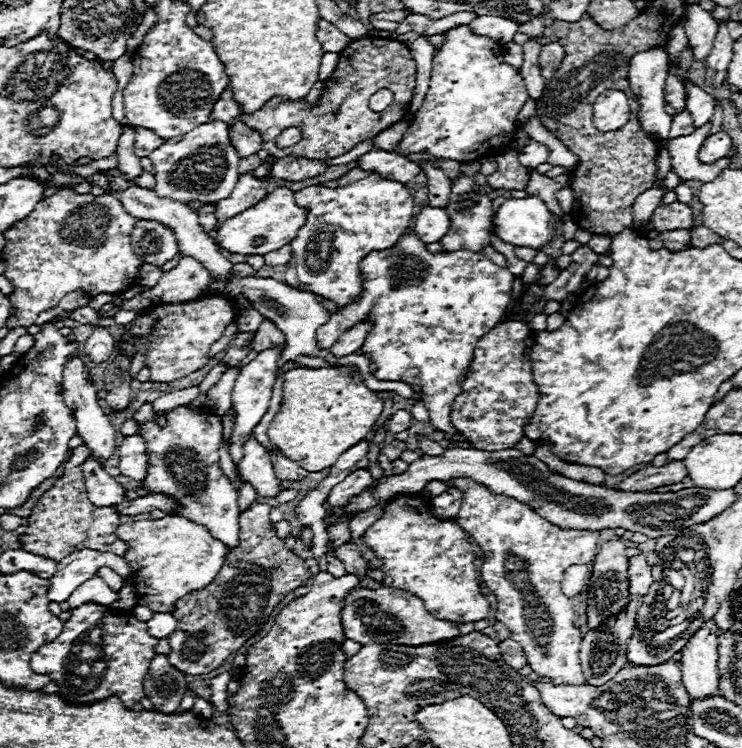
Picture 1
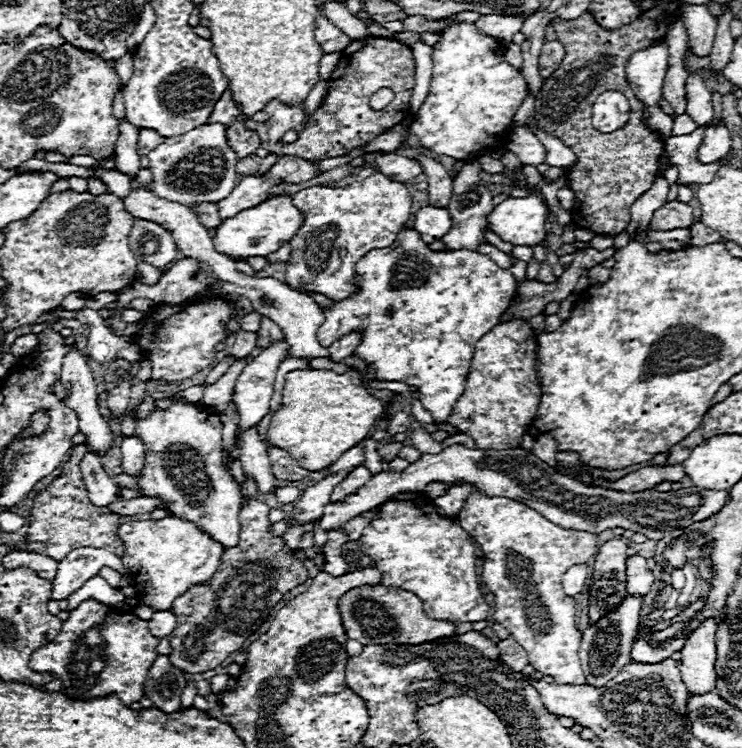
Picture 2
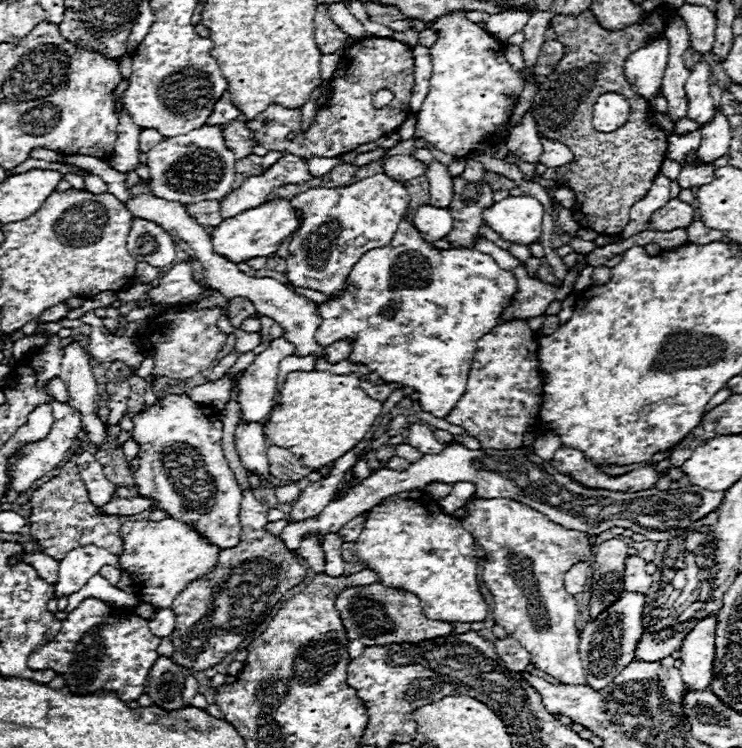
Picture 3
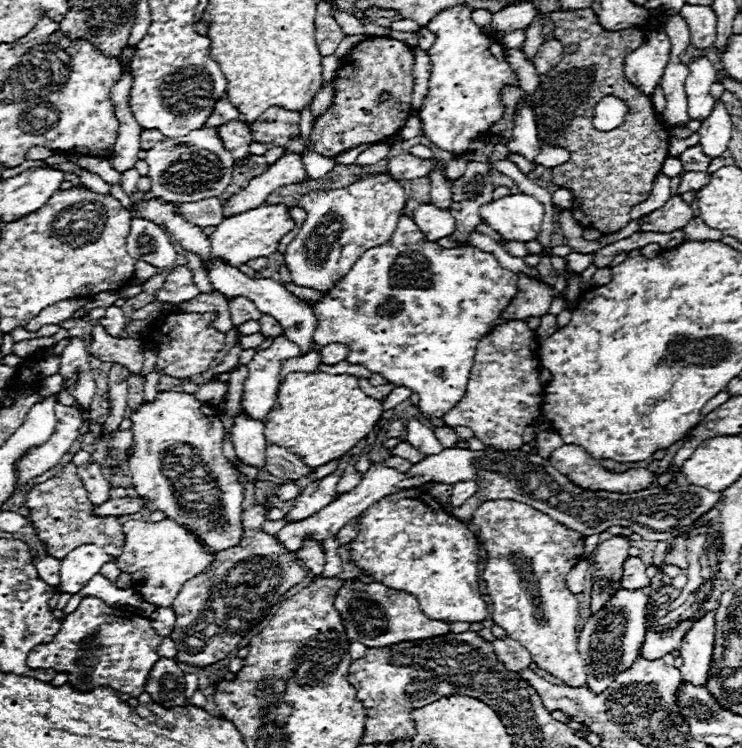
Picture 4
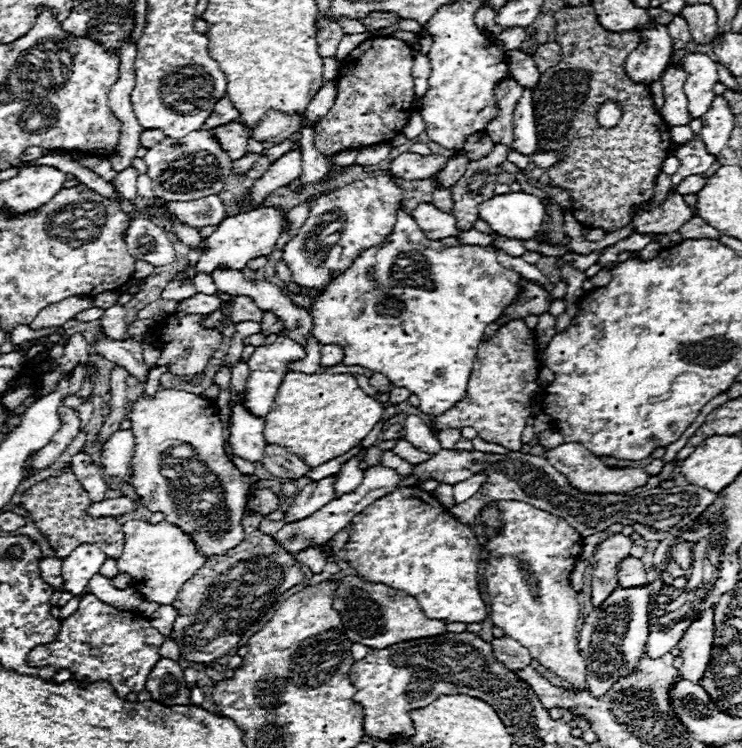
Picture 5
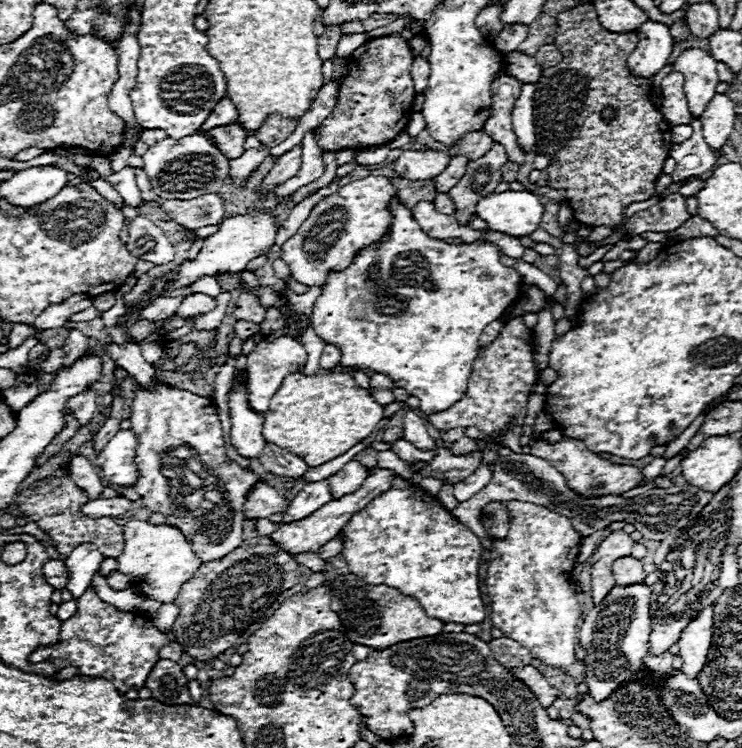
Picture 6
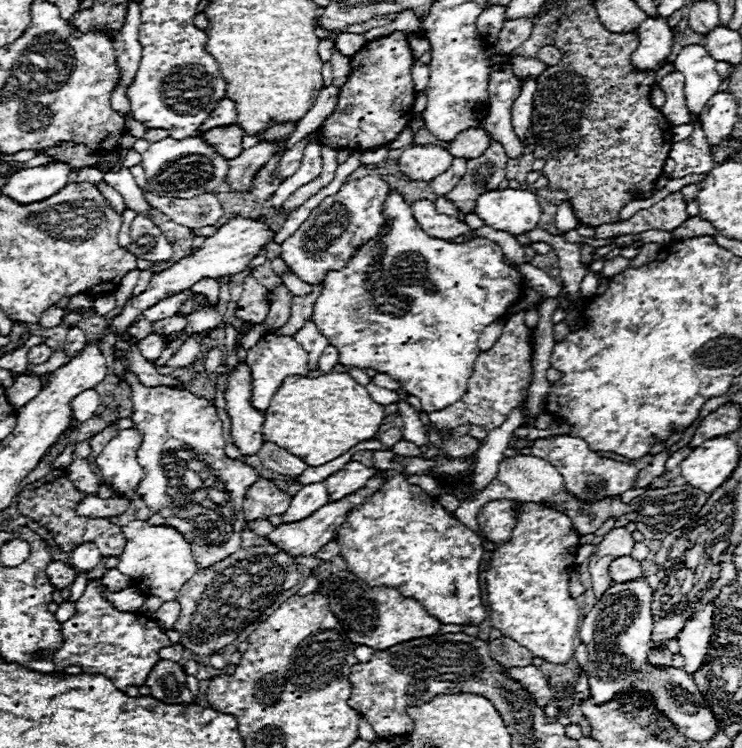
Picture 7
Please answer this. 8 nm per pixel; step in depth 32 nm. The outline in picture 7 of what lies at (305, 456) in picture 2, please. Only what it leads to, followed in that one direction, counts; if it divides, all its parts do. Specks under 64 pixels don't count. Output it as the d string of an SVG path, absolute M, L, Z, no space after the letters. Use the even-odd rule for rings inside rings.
M328 372L316 378L288 376L270 400L264 418L262 434L266 442L288 450L308 466L322 466L358 442L370 440L384 418L384 406L376 404L366 388L356 384L350 374Z

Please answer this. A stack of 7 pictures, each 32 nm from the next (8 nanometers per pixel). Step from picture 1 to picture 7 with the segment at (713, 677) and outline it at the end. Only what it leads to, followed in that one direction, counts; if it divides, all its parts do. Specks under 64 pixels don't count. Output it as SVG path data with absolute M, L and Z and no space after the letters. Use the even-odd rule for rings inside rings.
M706 604L700 612L696 612L682 632L678 634L680 654L684 656L684 672L690 676L696 674L696 670L704 664L710 638L712 638L712 616L714 616L714 604Z

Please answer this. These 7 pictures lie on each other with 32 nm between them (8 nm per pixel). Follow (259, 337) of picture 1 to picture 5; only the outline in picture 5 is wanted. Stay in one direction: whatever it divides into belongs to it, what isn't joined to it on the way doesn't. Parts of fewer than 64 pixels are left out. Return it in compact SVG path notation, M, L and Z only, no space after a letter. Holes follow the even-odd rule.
M266 312L260 324L262 324L262 330L260 330L260 332L262 332L264 336L272 336L272 334L280 334L280 332L284 330L284 328L282 328L282 322L280 322L280 320L278 320L278 318L276 318L276 316L272 314L272 312Z

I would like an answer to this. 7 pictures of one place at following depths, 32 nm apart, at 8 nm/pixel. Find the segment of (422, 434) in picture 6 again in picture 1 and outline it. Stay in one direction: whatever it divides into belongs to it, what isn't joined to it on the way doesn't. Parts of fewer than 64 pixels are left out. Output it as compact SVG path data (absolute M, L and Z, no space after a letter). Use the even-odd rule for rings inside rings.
M422 438L420 448L422 448L422 452L428 454L428 456L442 456L442 452L444 452L444 448L442 448L438 442L432 442L430 438Z

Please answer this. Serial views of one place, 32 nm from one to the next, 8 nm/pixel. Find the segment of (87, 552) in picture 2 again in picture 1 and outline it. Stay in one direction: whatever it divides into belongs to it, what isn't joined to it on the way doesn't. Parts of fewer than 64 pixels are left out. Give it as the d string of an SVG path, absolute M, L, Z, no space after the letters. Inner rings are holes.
M90 550L72 552L58 564L54 578L50 578L50 592L48 592L50 602L58 602L58 604L66 602L68 596L82 582L92 578L102 566L112 568L122 578L132 574L130 566L122 556L114 556L110 552L90 552Z

